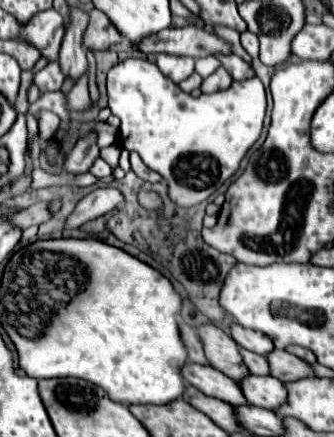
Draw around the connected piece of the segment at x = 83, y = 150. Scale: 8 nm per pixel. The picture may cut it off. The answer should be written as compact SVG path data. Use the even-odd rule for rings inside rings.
M94 135L82 137L78 139L78 143L74 145L74 149L70 151L70 155L64 161L64 171L70 175L80 175L80 173L88 173L92 163L100 157L100 149L96 145Z

